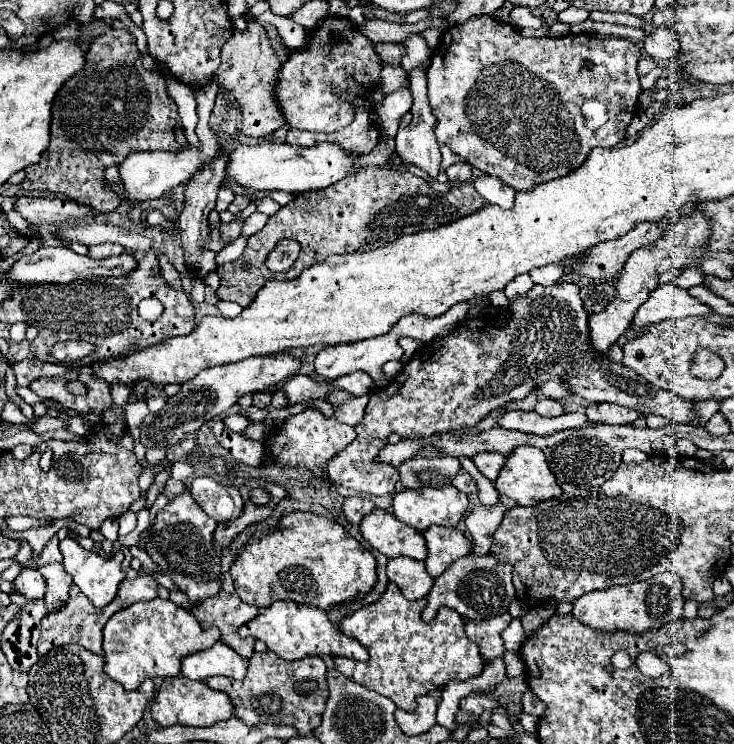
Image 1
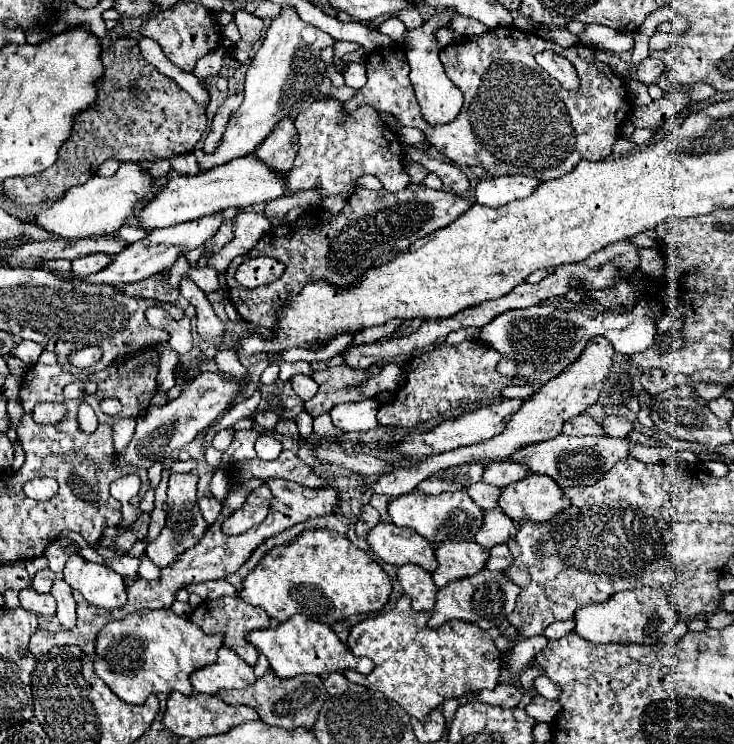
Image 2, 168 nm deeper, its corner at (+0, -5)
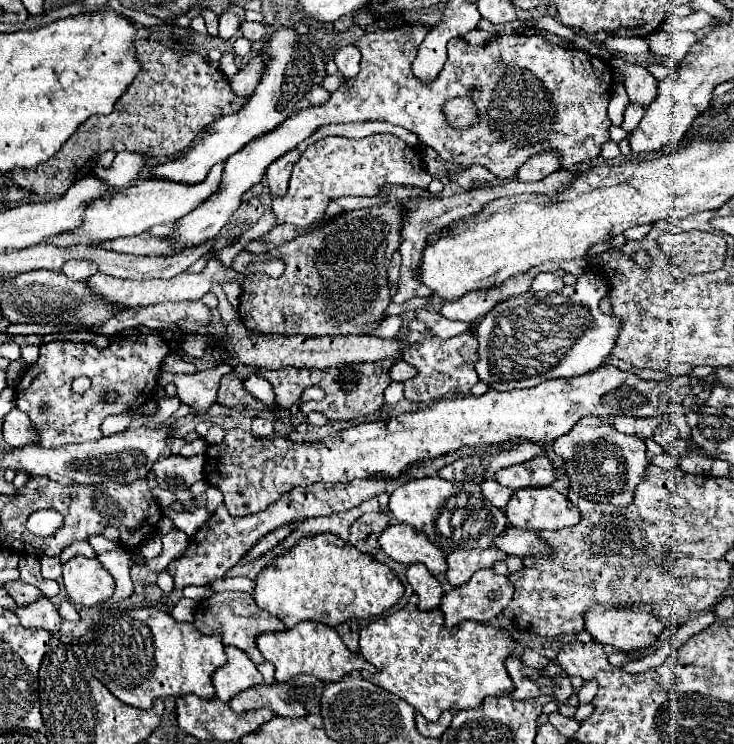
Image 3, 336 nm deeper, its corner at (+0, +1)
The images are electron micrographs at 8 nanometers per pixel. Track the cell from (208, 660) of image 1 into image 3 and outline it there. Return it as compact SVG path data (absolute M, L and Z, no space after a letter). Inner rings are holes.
M226 646L226 664L220 666L212 674L212 686L216 690L216 698L222 702L230 702L230 698L246 688L258 686L264 682L256 664L236 646Z

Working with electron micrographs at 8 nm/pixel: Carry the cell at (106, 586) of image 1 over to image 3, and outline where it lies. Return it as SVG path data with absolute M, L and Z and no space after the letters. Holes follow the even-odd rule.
M74 556L64 562L62 572L68 598L74 604L94 606L98 602L106 602L114 594L114 578L98 558Z

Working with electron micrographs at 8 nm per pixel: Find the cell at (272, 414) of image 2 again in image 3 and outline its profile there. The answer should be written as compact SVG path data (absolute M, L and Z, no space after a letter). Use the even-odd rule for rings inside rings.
M254 418L252 420L252 434L258 438L268 438L274 434L274 422L268 418Z

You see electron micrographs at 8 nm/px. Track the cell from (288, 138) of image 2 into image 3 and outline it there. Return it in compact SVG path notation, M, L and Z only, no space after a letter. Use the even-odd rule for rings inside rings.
M294 148L286 154L282 154L280 158L276 158L268 168L266 168L266 182L270 186L272 196L282 196L288 190L288 178L292 172L292 166L298 162L300 158L300 150Z

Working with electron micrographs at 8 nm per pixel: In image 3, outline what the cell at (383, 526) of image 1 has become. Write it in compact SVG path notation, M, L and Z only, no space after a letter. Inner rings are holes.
M408 524L388 526L384 534L380 534L380 548L388 558L400 564L422 562L434 576L446 572L444 554L432 542L428 542L426 534L420 534Z

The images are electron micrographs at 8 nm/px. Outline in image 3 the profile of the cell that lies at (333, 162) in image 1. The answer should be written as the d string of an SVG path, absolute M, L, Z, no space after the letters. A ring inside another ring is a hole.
M224 163L214 164L212 170L208 172L206 180L198 182L194 186L186 186L182 182L172 182L172 180L160 180L160 178L142 178L136 184L118 190L112 198L104 196L104 198L90 202L90 206L84 212L82 226L70 234L50 238L48 244L54 244L54 246L88 244L88 246L92 246L92 244L98 244L102 240L142 234L156 224L168 224L168 222L180 220L186 214L190 214L196 206L200 206L210 194L214 194L218 190L223 168Z

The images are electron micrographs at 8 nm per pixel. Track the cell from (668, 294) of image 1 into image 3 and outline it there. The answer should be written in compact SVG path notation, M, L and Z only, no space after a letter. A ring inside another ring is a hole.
M588 268L576 278L576 292L570 298L562 294L516 296L494 306L476 326L480 344L476 372L480 380L504 392L532 388L550 378L574 378L596 370L610 356L624 326L622 318L600 310L600 300L608 292L606 278L598 270Z

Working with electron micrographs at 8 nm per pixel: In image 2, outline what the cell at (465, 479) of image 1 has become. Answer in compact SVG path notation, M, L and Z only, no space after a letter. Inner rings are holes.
M478 482L468 488L468 494L482 510L492 510L492 508L496 508L498 496L502 494L502 490L496 486L488 486L484 482Z

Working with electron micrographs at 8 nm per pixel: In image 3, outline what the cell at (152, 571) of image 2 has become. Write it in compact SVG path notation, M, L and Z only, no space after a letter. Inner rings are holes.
M168 570L158 572L158 580L156 580L156 584L164 590L164 596L170 596L170 592L174 590L174 582L172 582L172 576L168 574Z

